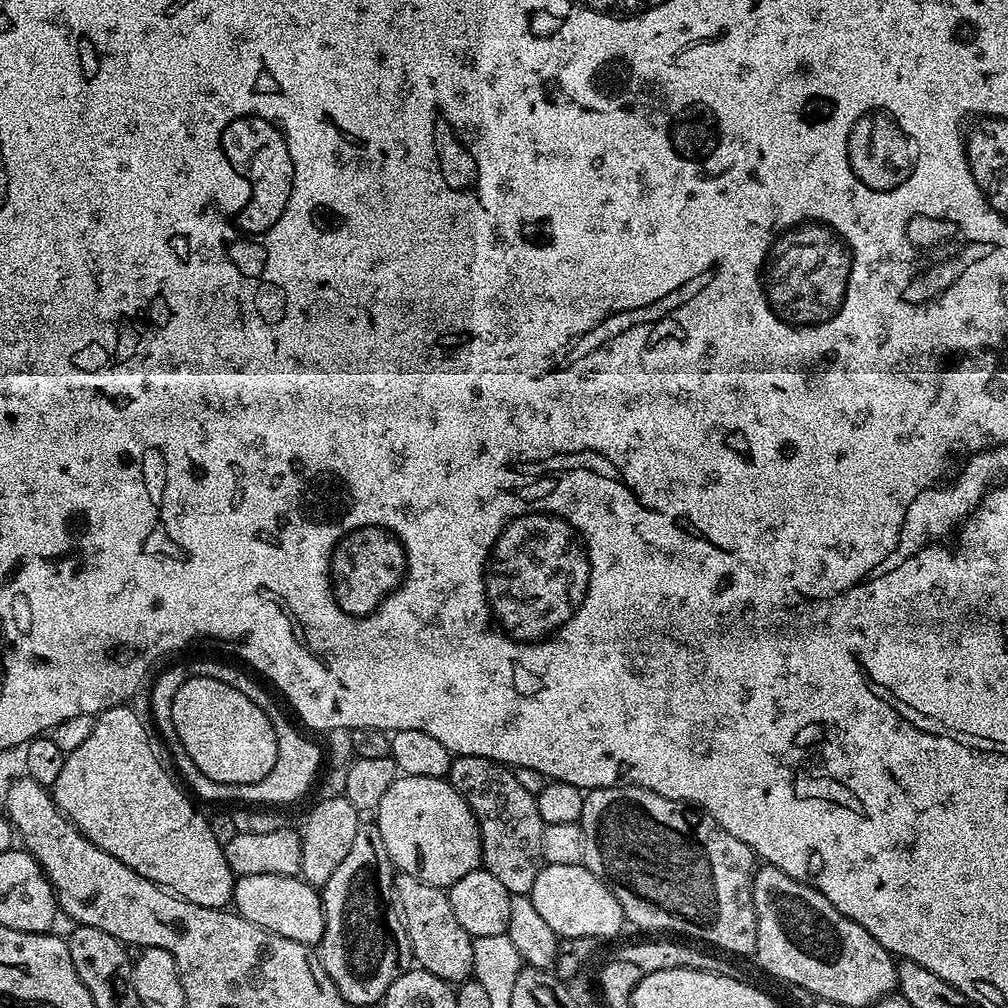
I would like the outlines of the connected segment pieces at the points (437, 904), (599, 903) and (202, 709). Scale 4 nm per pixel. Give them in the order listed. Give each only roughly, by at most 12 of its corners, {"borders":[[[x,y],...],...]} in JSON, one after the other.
{"borders":[[[400,872],[396,902],[413,961],[453,986],[474,938],[447,891]],[[544,864],[530,893],[561,938],[616,936],[624,911],[583,864]],[[192,676],[172,721],[194,766],[243,786],[274,770],[270,718],[242,690]]]}

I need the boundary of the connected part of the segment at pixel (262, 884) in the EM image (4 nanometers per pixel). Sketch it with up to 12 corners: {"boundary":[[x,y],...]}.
{"boundary":[[241,876],[232,904],[267,932],[319,945],[322,896],[300,876]]}

